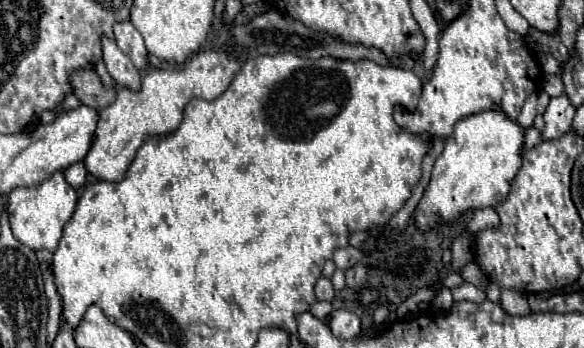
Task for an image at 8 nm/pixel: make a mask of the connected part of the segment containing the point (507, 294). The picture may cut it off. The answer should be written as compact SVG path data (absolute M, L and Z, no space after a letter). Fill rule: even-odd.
M502 291L502 307L508 315L528 315L530 313L530 305L528 299L520 293L520 291Z

